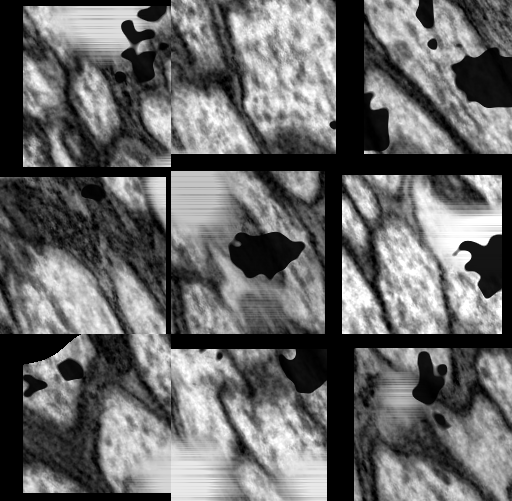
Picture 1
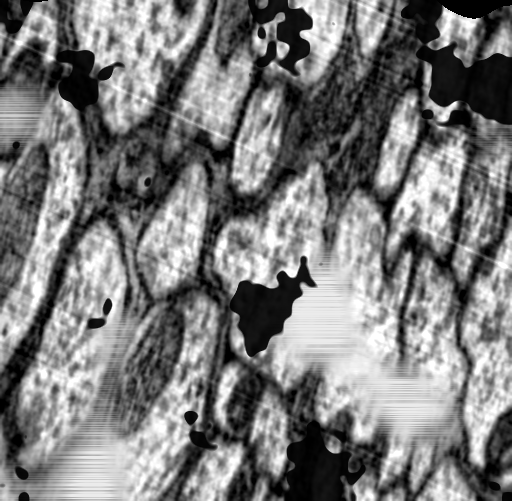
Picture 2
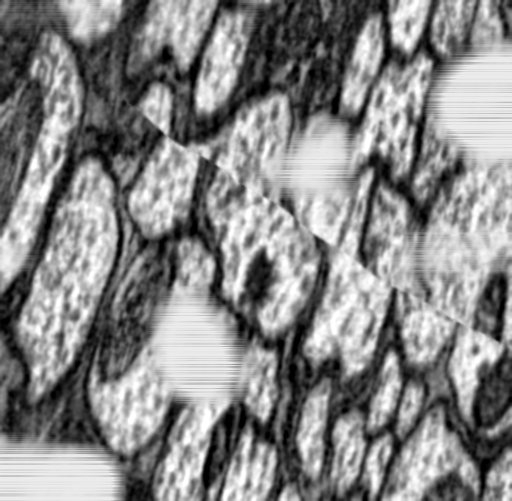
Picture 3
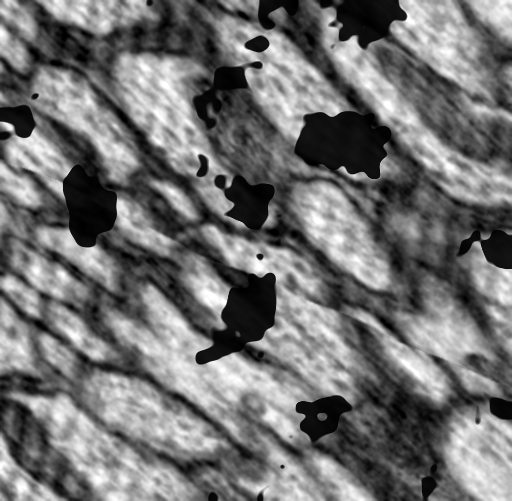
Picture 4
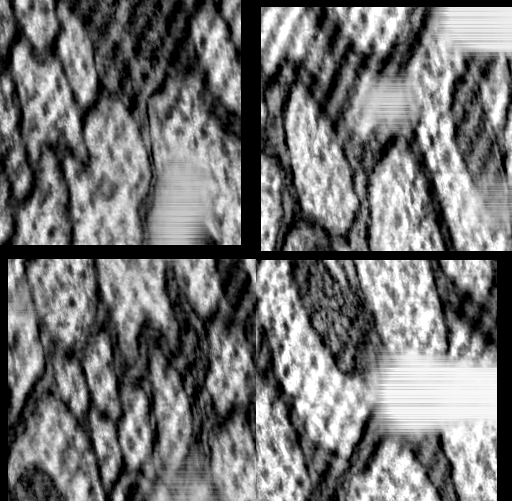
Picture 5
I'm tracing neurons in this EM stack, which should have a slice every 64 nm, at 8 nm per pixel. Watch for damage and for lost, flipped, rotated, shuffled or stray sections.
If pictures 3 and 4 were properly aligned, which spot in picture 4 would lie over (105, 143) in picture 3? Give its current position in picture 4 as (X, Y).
(394, 191)

